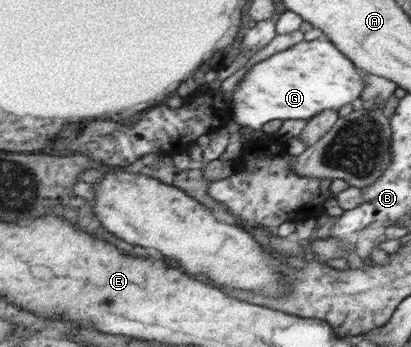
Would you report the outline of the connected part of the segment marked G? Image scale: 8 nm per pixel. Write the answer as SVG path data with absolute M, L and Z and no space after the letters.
M325 37L311 41L301 40L249 68L249 71L243 75L243 81L236 85L234 91L231 92L231 100L227 100L229 109L231 109L229 117L240 126L250 127L259 133L261 125L267 123L267 121L273 121L273 119L308 120L316 117L319 111L326 109L337 111L339 107L349 105L355 99L355 95L359 95L363 91L363 79L351 63L352 61L345 59L331 45L331 41L325 39Z

